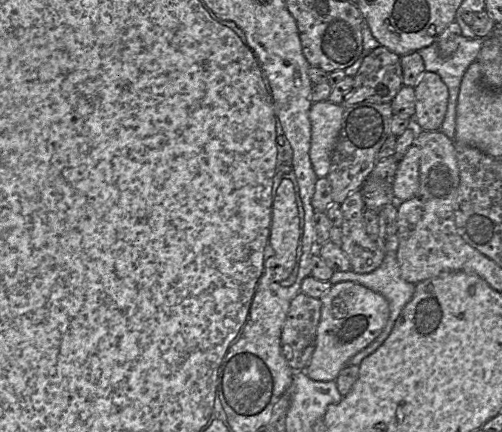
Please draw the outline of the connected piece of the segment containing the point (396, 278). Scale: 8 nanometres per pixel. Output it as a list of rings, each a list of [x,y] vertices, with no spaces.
[[[396,252],[387,253],[381,266],[371,273],[359,274],[351,270],[335,271],[329,281],[332,285],[344,281],[360,284],[381,294],[389,303],[389,319],[380,335],[347,363],[347,365],[360,365],[386,341],[403,308],[412,299],[416,285],[402,278]]]

